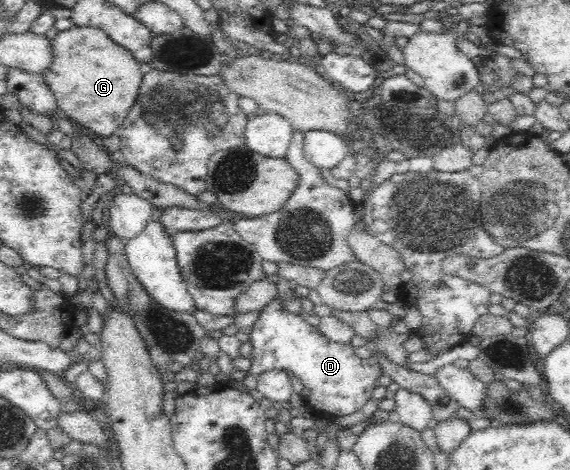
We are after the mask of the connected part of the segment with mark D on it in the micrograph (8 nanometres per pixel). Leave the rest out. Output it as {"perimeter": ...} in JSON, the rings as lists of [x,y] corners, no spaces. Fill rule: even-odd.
{"perimeter":[[[274,296],[273,300],[260,311],[260,316],[248,328],[250,342],[253,346],[249,359],[251,369],[247,373],[252,378],[258,378],[265,372],[275,370],[284,371],[298,378],[304,388],[310,390],[311,395],[306,398],[306,404],[312,406],[314,410],[322,410],[326,414],[334,416],[350,416],[358,412],[360,408],[372,400],[372,393],[378,388],[378,379],[384,374],[373,360],[364,360],[356,356],[354,347],[346,343],[338,344],[326,338],[318,326],[312,326],[304,320],[303,315],[296,315],[283,306],[283,297]]]}

